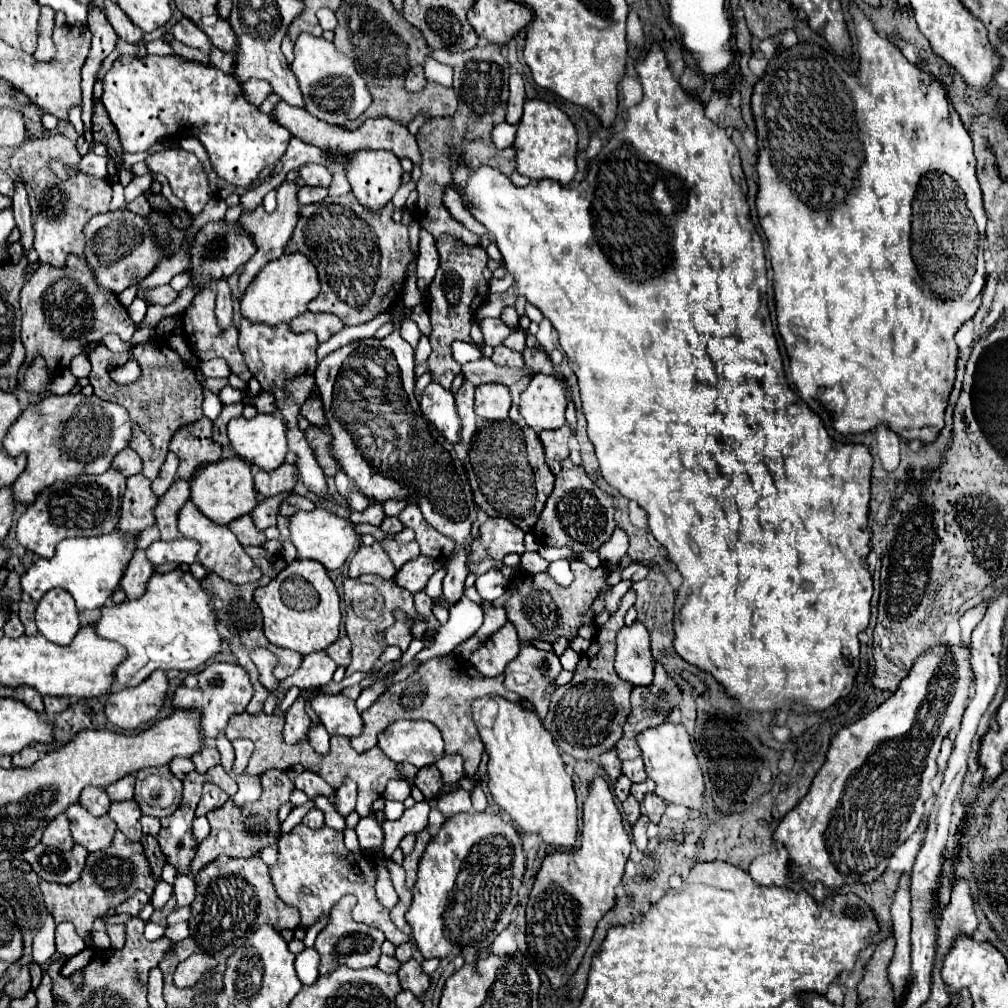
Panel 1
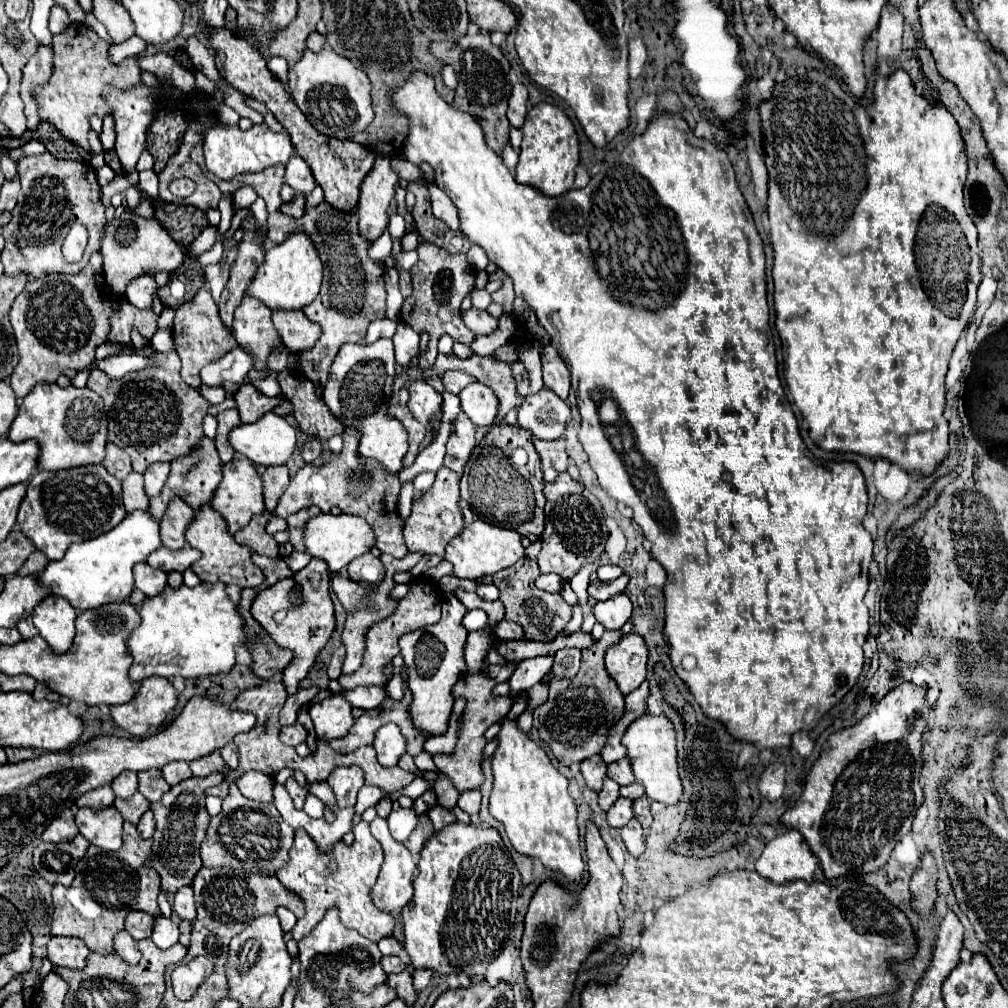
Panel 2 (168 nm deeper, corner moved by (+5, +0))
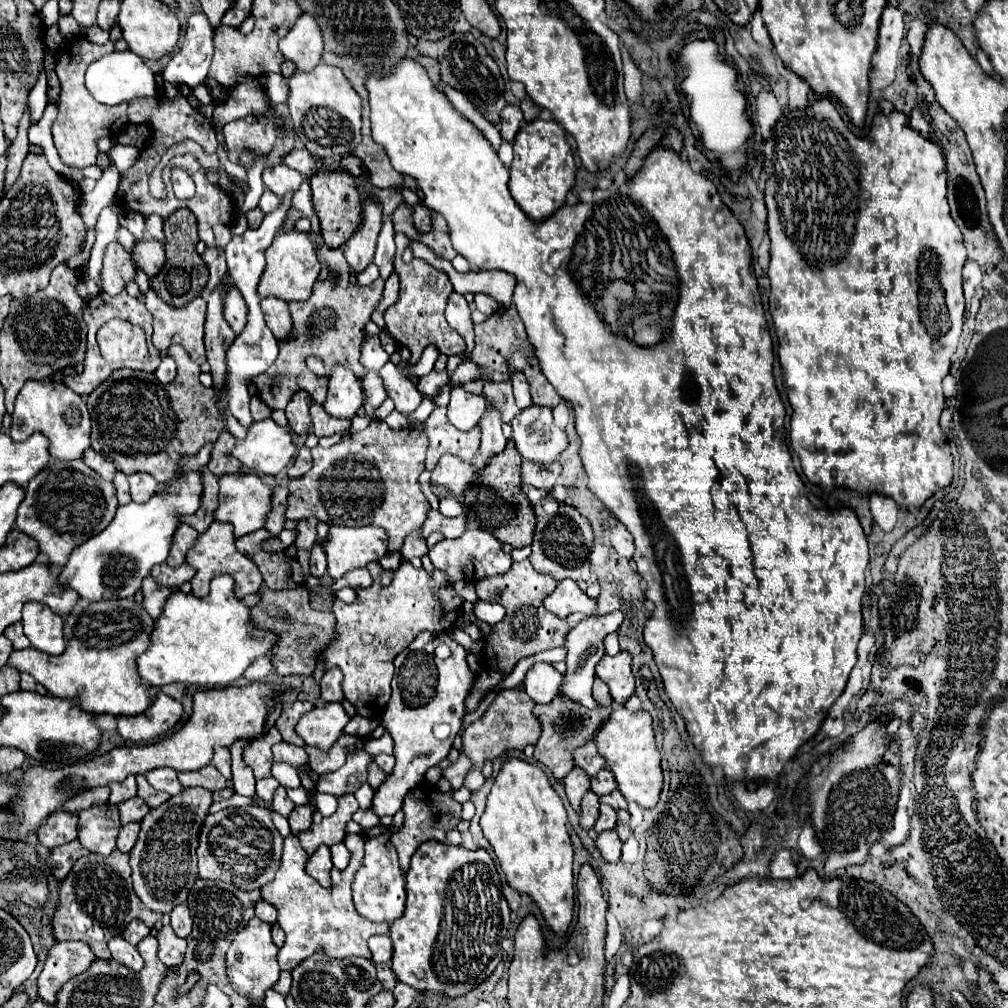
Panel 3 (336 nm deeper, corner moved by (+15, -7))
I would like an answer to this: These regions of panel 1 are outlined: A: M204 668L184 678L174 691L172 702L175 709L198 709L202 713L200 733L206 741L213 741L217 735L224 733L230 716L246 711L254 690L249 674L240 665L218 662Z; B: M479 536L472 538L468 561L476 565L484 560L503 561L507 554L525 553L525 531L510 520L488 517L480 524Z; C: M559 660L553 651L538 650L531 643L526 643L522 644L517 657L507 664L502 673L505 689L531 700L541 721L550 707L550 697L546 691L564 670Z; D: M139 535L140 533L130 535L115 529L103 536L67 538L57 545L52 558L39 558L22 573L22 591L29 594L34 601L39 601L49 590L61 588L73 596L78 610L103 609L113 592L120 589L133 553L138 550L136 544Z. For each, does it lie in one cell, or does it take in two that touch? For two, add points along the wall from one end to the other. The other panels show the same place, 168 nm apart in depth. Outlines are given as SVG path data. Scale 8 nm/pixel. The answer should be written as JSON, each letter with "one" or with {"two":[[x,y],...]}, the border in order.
{"A":"one","B":"one","C":"one","D":"one"}

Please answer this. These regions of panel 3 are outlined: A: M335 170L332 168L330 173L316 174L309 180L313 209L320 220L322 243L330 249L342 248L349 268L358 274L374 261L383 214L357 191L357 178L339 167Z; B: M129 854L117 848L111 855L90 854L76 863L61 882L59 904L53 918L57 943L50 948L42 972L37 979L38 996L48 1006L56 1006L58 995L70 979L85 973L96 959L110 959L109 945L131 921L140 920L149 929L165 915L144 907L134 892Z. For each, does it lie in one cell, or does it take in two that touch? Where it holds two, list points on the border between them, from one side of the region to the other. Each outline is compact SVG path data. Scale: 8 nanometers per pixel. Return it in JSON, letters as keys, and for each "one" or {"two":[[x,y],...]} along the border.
{"A":{"two":[[364,199],[362,201],[362,222],[340,247]]},"B":{"two":[[57,942],[60,940],[83,940],[91,947],[97,958]]}}

